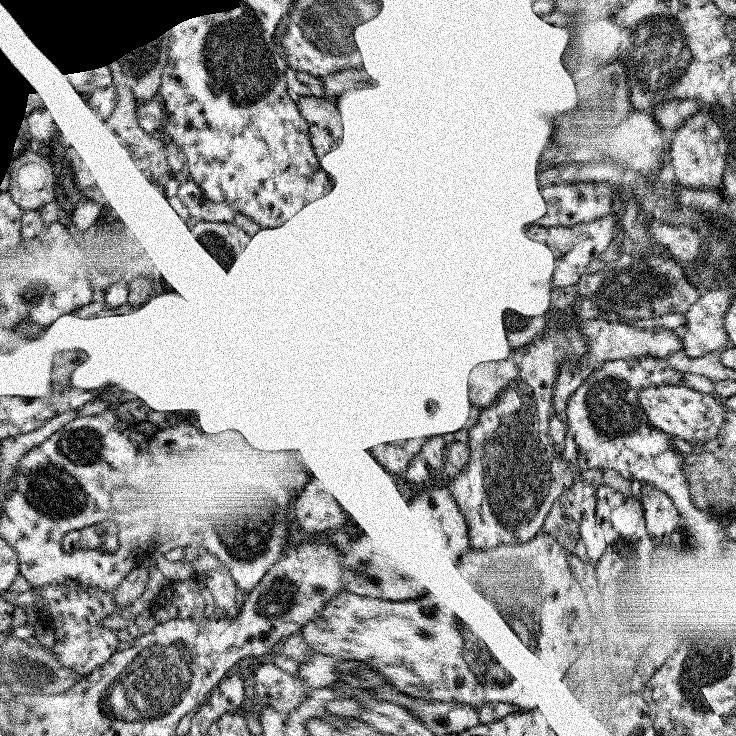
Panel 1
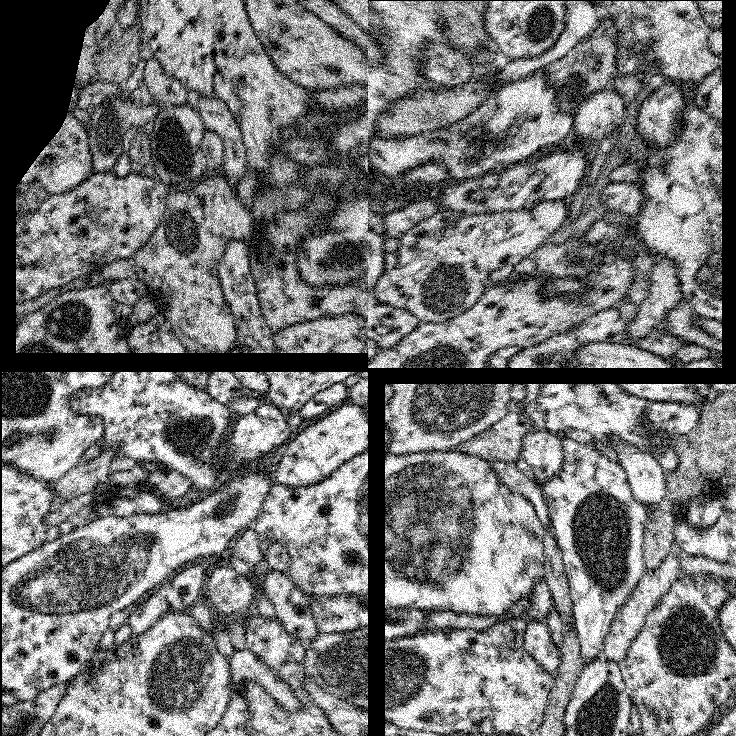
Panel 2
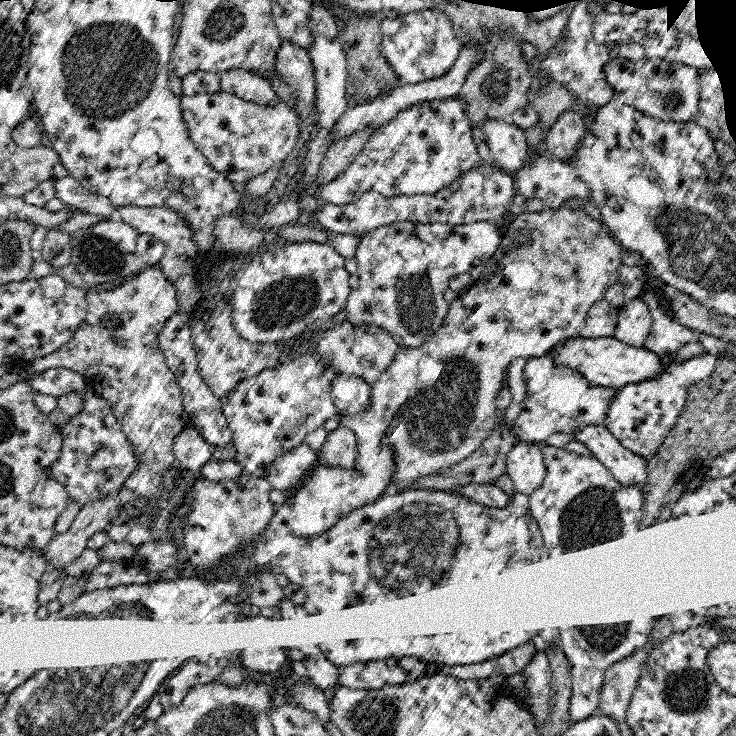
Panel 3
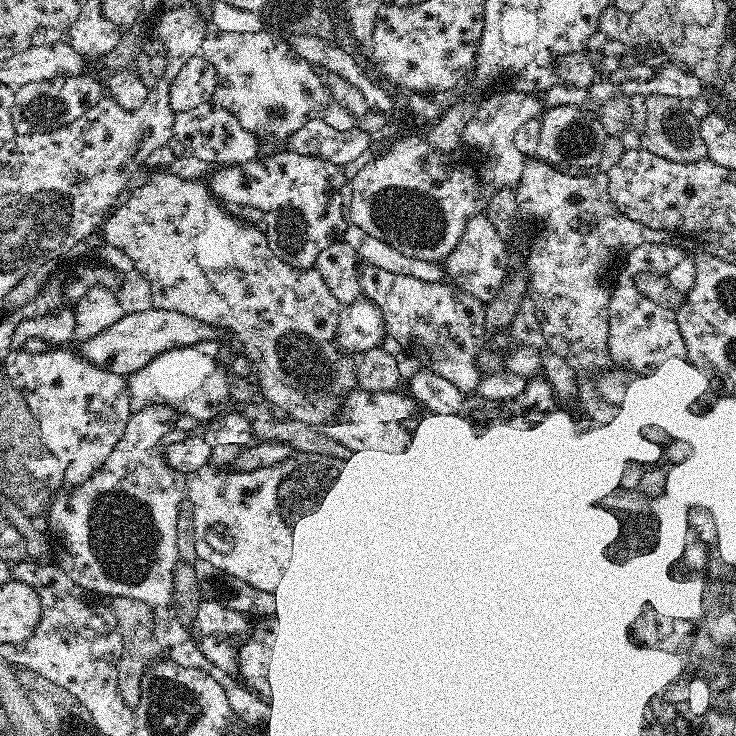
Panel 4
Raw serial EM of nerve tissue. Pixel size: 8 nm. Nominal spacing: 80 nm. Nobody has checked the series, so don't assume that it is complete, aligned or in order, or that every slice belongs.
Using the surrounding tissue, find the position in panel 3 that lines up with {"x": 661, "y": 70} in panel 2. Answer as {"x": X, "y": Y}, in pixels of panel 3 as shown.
{"x": 564, "y": 107}

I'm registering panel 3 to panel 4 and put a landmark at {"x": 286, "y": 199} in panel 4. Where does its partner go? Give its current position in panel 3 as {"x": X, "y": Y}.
{"x": 416, "y": 264}

